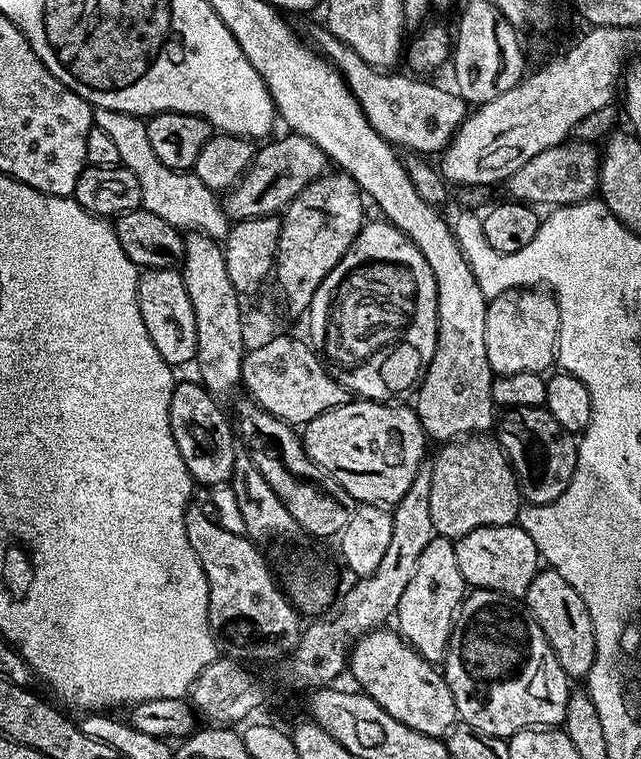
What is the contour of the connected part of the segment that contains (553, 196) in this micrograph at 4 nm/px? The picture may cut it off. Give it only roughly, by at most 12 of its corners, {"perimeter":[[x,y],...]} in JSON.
{"perimeter":[[565,142],[510,174],[513,201],[574,206],[597,195],[601,157]]}

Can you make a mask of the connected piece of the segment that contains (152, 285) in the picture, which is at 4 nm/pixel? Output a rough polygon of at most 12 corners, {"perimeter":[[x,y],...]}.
{"perimeter":[[141,271],[136,296],[154,350],[191,365],[198,330],[183,275]]}

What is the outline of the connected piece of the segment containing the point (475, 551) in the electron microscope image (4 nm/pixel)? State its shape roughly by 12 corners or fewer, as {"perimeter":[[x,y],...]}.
{"perimeter":[[519,523],[455,545],[465,585],[524,597],[542,564]]}

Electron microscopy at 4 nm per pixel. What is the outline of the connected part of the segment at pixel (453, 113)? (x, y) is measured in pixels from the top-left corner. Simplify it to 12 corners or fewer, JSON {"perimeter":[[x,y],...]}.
{"perimeter":[[327,26],[306,40],[383,140],[443,153],[470,111],[455,91],[372,68]]}

